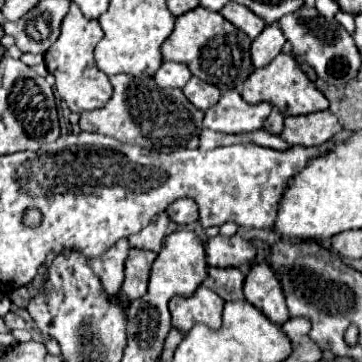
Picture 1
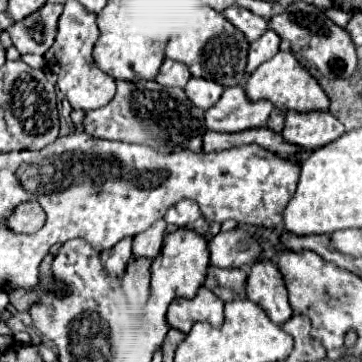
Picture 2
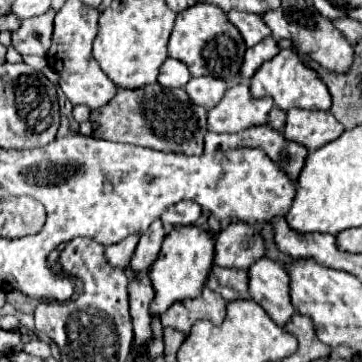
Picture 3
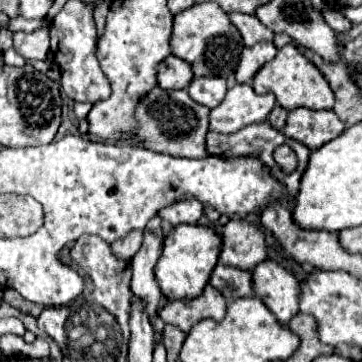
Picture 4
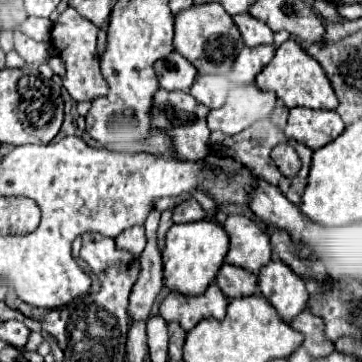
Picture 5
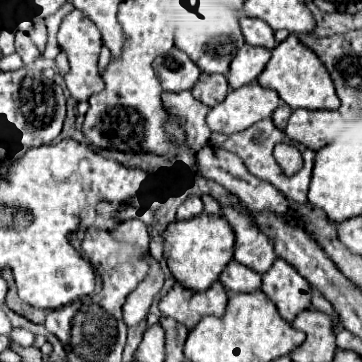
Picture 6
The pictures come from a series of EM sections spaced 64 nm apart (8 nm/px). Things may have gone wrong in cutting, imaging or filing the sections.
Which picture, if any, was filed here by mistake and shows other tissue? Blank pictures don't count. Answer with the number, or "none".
none

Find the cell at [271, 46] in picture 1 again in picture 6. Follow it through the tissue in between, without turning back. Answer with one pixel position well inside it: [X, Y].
[246, 68]

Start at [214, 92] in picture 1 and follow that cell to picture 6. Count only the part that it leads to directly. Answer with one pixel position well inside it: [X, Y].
[211, 90]

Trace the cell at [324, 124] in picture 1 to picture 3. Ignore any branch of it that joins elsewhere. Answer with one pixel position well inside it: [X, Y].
[311, 130]

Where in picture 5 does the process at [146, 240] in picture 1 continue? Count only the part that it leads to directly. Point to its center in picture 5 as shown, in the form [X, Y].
[142, 298]

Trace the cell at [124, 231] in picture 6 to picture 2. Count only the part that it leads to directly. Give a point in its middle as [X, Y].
[115, 260]

